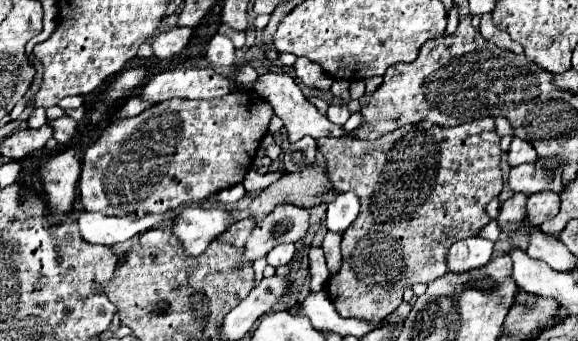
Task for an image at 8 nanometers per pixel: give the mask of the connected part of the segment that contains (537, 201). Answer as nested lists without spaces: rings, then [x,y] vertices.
[[[555,192],[533,194],[533,196],[529,196],[527,210],[529,210],[527,222],[531,226],[541,226],[545,220],[559,214],[559,194],[555,194]]]

